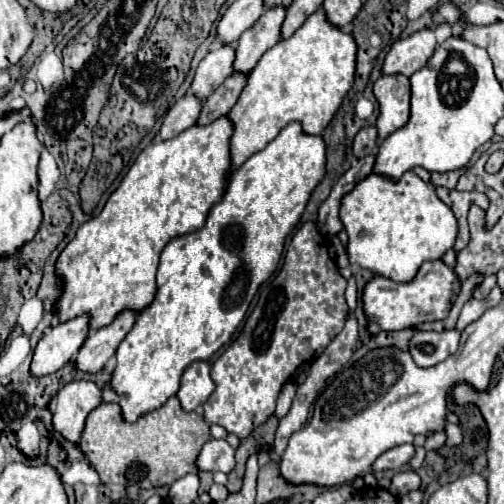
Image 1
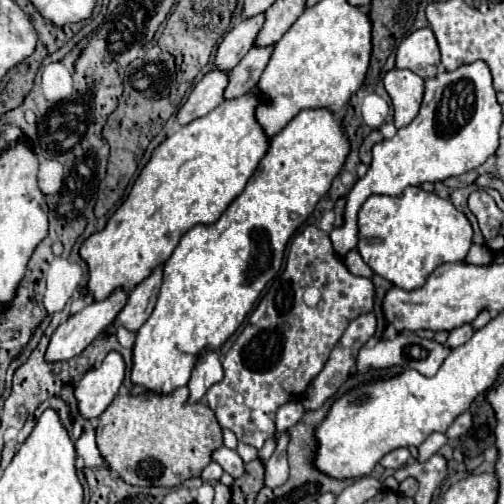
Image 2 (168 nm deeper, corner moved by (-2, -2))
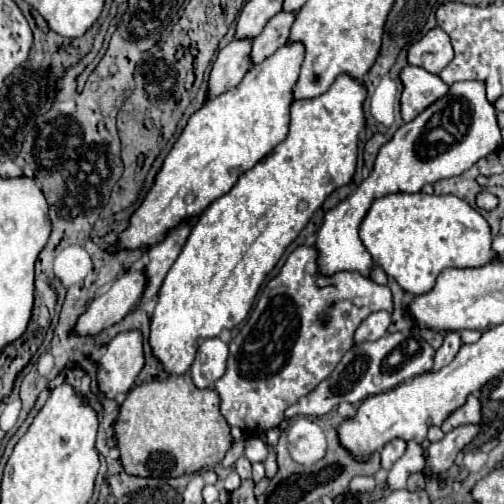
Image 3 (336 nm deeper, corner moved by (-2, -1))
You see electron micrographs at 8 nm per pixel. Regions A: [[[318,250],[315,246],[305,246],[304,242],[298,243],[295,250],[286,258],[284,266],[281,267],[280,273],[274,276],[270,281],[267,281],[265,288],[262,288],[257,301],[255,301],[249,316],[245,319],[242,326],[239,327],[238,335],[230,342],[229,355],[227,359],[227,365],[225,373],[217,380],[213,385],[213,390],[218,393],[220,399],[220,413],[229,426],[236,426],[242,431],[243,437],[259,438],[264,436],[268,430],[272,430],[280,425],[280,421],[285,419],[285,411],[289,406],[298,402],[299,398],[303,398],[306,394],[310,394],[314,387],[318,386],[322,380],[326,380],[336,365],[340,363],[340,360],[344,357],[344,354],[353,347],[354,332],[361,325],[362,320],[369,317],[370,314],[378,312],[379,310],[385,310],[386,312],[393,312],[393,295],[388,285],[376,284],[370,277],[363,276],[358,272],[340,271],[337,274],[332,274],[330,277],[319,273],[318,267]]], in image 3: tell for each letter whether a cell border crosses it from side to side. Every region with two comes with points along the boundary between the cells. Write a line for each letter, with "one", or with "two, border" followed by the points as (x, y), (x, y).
A: one

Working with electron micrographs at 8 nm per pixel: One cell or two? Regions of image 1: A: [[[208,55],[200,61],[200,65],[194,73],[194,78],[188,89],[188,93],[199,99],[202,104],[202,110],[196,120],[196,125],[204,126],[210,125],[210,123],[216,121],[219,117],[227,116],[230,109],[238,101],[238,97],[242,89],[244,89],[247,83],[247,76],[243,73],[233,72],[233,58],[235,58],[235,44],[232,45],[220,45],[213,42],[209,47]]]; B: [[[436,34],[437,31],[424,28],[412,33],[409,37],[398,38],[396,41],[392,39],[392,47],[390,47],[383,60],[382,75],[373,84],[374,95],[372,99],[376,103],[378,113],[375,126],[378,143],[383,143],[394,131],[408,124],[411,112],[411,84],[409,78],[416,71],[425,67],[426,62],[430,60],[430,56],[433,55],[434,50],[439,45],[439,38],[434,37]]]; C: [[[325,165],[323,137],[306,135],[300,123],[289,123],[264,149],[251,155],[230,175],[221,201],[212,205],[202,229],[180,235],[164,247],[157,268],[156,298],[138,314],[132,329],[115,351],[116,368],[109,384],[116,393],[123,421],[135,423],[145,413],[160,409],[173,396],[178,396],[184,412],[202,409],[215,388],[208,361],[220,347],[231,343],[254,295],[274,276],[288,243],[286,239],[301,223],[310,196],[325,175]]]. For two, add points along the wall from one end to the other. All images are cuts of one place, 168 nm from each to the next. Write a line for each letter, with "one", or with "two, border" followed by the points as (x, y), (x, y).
A: two, border (233, 72), (217, 87), (202, 101)
B: two, border (382, 75), (404, 74), (409, 77)
C: two, border (207, 361), (195, 361), (181, 374), (176, 395)

